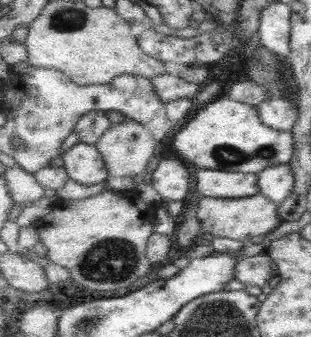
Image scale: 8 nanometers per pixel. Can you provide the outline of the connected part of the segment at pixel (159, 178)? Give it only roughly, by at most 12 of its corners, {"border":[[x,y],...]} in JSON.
{"border":[[160,160],[151,185],[166,201],[190,194],[190,170]]}

